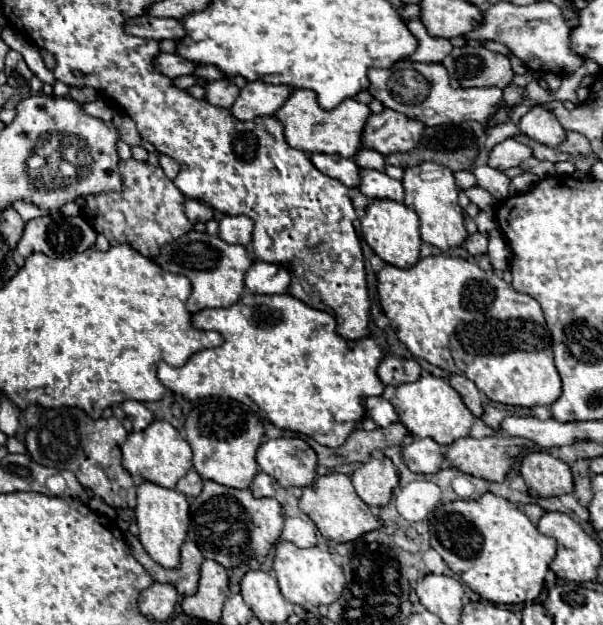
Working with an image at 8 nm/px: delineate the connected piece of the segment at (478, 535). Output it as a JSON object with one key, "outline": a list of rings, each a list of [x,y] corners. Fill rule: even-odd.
{"outline":[[[492,493],[440,505],[430,519],[430,545],[452,573],[460,575],[474,593],[496,605],[534,601],[556,557],[556,541],[540,535],[536,525],[516,505]]]}

